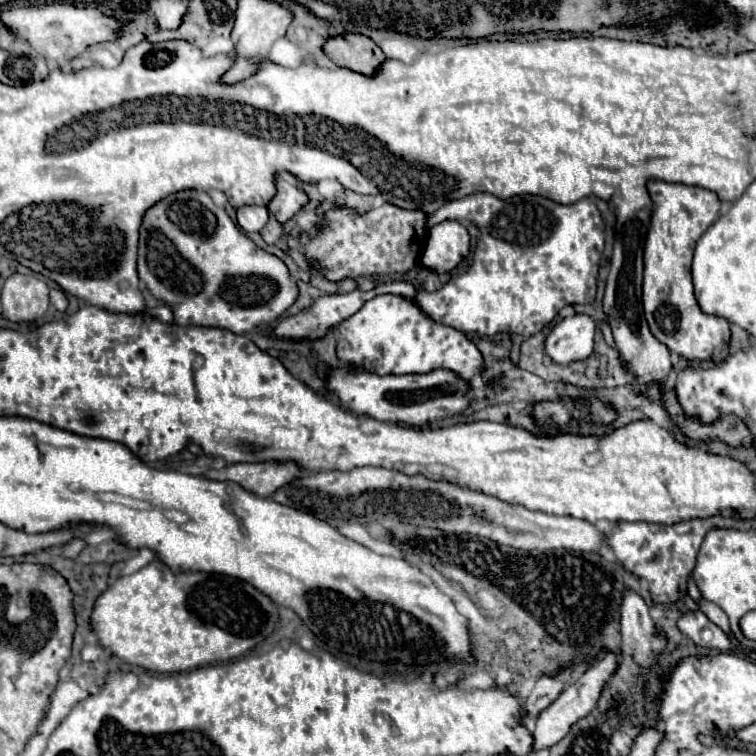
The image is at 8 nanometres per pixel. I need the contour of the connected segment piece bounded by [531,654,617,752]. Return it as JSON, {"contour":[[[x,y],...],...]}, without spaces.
{"contour":[[[605,654],[605,658],[603,658],[601,662],[595,662],[593,666],[589,666],[589,668],[577,678],[577,682],[573,682],[571,686],[567,686],[567,688],[559,694],[559,698],[539,714],[539,718],[537,718],[537,722],[535,722],[535,728],[533,728],[533,732],[531,732],[531,736],[533,736],[533,752],[551,748],[551,746],[557,744],[559,740],[563,740],[563,738],[567,736],[567,732],[571,730],[571,726],[573,726],[579,718],[587,716],[587,714],[593,710],[593,706],[595,706],[595,702],[597,702],[597,698],[599,698],[599,694],[601,694],[601,688],[605,686],[605,682],[607,682],[609,676],[613,674],[615,666],[617,666],[615,656],[613,656],[613,654]]]}

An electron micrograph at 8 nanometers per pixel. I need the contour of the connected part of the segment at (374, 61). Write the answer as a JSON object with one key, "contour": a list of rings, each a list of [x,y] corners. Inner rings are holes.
{"contour":[[[347,34],[331,38],[325,44],[325,54],[341,68],[361,72],[363,76],[373,76],[377,68],[387,60],[383,50],[367,36]]]}

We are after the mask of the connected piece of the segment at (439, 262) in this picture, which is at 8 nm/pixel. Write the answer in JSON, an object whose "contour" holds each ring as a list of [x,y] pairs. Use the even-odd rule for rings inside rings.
{"contour":[[[445,220],[429,230],[427,246],[421,256],[421,266],[435,274],[447,274],[455,270],[469,256],[469,234],[455,222]]]}

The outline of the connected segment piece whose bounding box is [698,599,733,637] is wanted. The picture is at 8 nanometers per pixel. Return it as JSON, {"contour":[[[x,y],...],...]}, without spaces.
{"contour":[[[702,599],[698,602],[700,610],[717,626],[719,626],[726,634],[733,637],[729,626],[729,620],[726,614],[714,603]]]}

